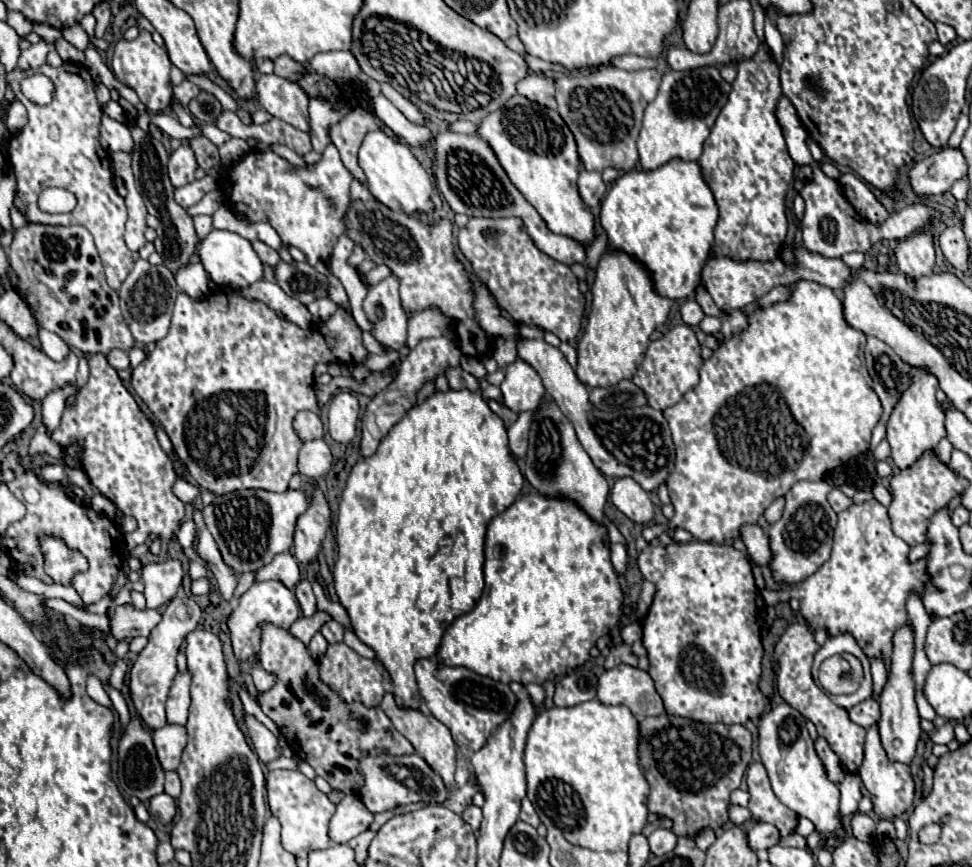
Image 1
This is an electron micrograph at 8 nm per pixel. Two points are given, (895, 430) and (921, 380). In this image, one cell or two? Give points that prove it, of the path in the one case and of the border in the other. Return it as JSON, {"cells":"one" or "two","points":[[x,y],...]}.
{"cells":"one","points":[[907,433],[918,405],[916,391]]}

